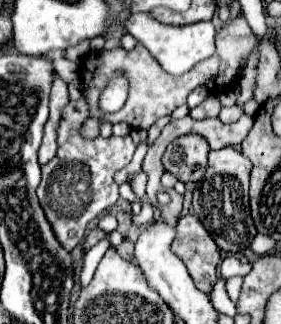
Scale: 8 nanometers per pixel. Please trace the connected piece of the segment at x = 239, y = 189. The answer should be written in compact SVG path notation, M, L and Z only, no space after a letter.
M226 146L220 150L212 150L208 158L208 170L204 178L196 184L192 208L204 228L210 232L214 242L222 252L242 254L250 248L250 240L258 234L250 216L248 204L248 176L252 170L252 162L234 146Z

